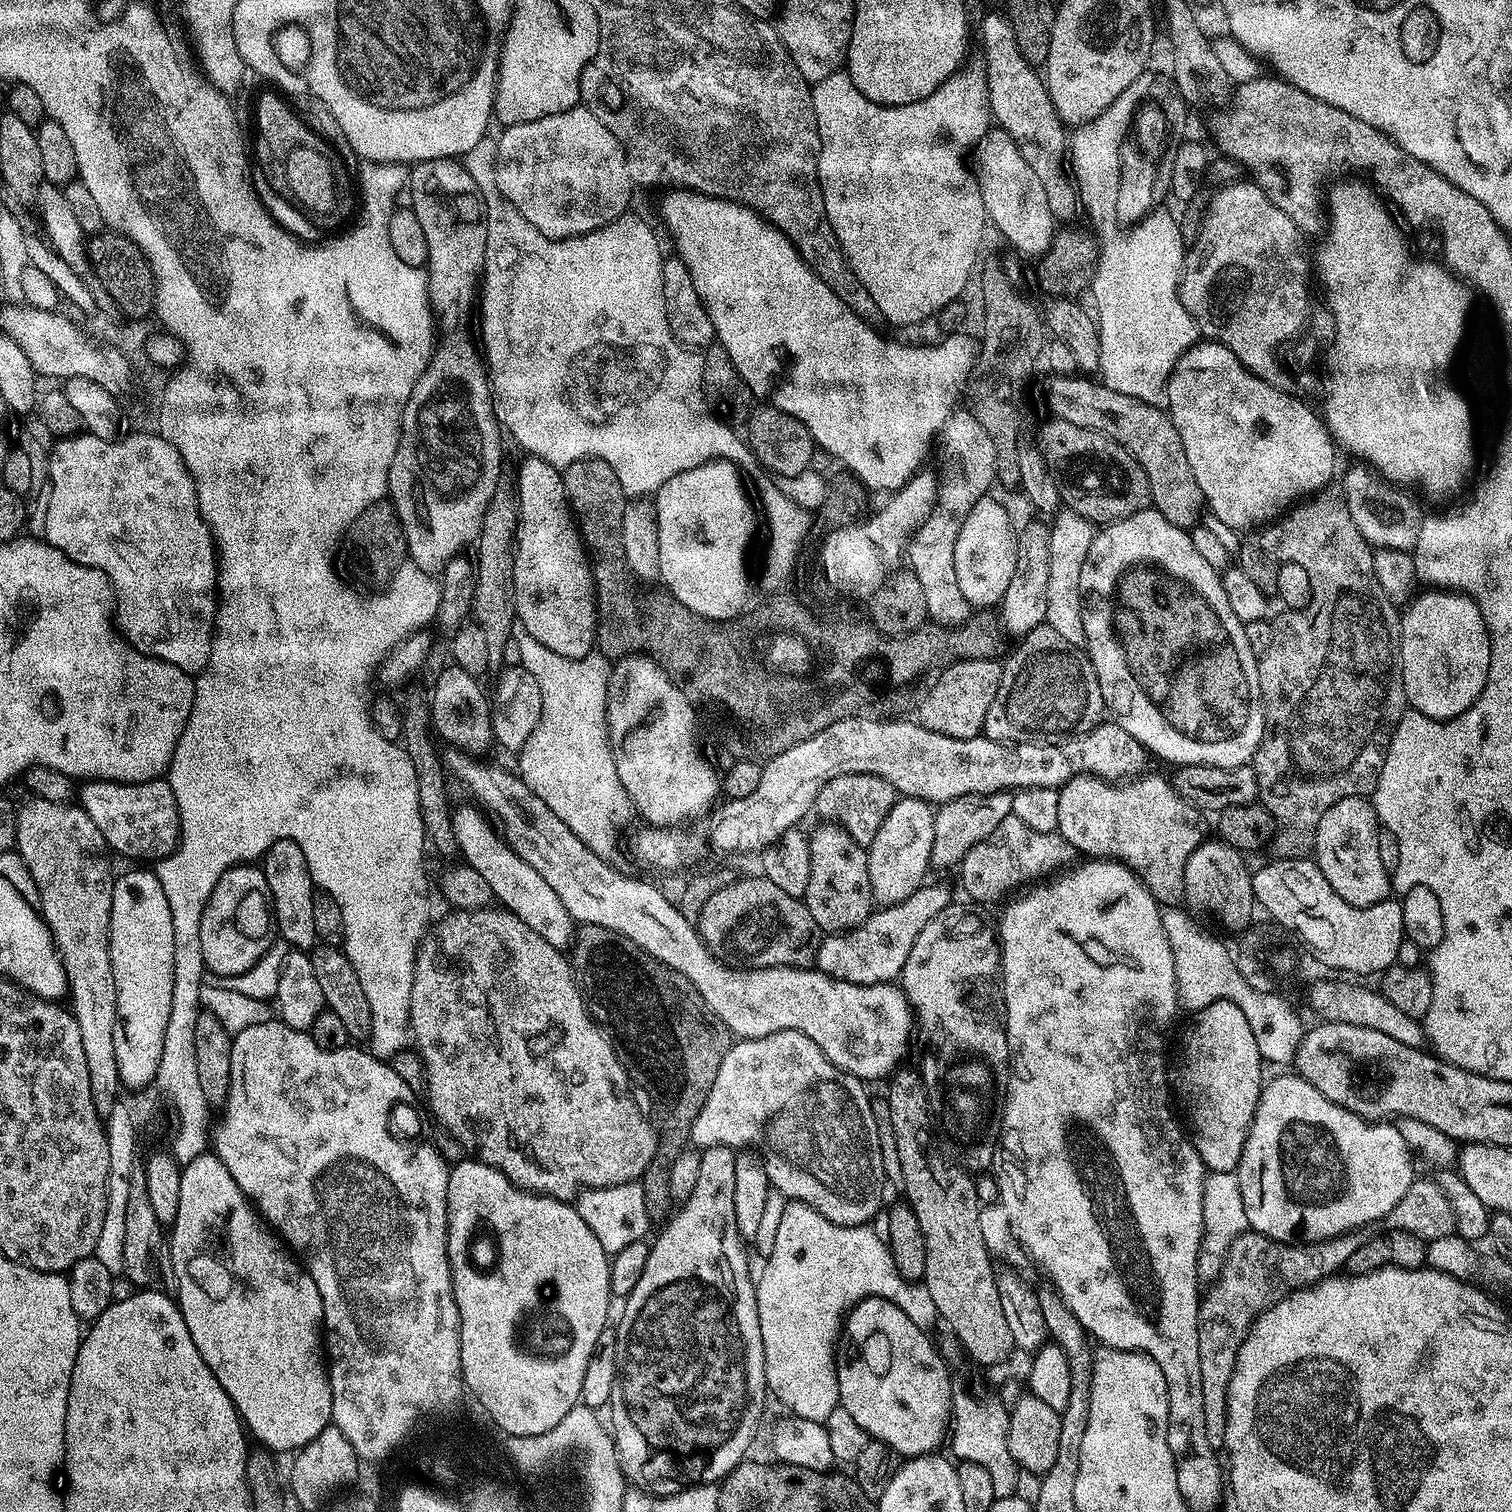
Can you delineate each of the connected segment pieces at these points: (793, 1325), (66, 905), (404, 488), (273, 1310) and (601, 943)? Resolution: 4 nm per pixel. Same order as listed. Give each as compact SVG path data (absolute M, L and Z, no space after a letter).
M797 1200L785 1203L782 1210L782 1223L778 1226L778 1238L774 1241L774 1250L767 1256L763 1263L764 1269L758 1272L758 1279L755 1281L755 1286L756 1301L758 1302L758 1318L762 1326L762 1350L764 1351L766 1382L768 1383L768 1392L771 1395L776 1395L789 1408L789 1413L793 1417L823 1422L830 1418L830 1414L839 1405L840 1395L838 1394L838 1374L836 1373L838 1341L842 1335L845 1319L855 1304L871 1296L877 1296L878 1298L886 1298L890 1302L894 1302L894 1306L898 1306L905 1314L913 1318L920 1318L923 1312L930 1316L930 1318L936 1316L934 1298L930 1298L930 1290L926 1290L919 1283L902 1278L902 1274L898 1274L898 1266L894 1266L894 1258L892 1257L892 1252L888 1249L888 1245L882 1242L882 1238L878 1238L878 1234L872 1232L871 1227L847 1228L846 1226L838 1226L834 1222L830 1222L822 1214L818 1214L818 1210L814 1210Z
M35 798L29 799L29 804L20 804L16 813L16 846L15 851L19 852L20 857L26 862L26 870L30 870L30 874L34 874L34 882L38 886L38 894L40 895L40 903L38 911L48 924L52 937L56 940L56 948L60 952L60 961L66 970L68 978L68 993L70 995L70 1011L72 1016L78 1022L78 1031L82 1033L82 1050L86 1054L86 1066L90 1069L90 1094L94 1098L94 1110L101 1118L111 1117L114 1106L118 1102L116 1096L122 1092L120 1083L120 1075L118 1074L118 1058L114 1058L114 1022L116 1021L116 1003L118 1002L118 990L114 990L114 970L110 962L110 946L108 945L108 931L110 930L110 910L112 909L112 882L114 879L114 871L112 872L112 864L108 861L110 849L106 838L102 836L102 832L98 827L94 826L94 821L90 818L90 814L81 807L79 803L69 802L46 802Z
M434 158L433 160L419 161L411 169L410 175L406 180L407 195L412 195L410 207L414 214L418 214L418 222L422 226L422 231L426 233L426 250L428 251L428 263L426 271L428 273L428 307L432 310L435 327L438 329L438 343L435 345L432 356L428 360L426 370L418 378L414 386L412 396L409 397L404 407L404 413L400 419L400 445L394 454L394 462L388 471L388 496L393 506L396 508L398 518L404 527L406 542L410 549L411 563L417 564L422 570L436 574L444 569L452 558L459 555L466 544L470 545L477 539L480 528L483 525L483 516L486 514L487 507L490 506L491 499L501 487L500 484L500 436L502 437L502 425L496 418L496 406L492 395L492 385L488 382L488 368L486 367L485 357L481 349L472 341L472 336L468 333L468 323L472 320L473 309L478 304L478 293L482 288L482 277L484 275L484 255L486 246L490 243L490 220L486 215L486 206L484 210L484 196L480 193L480 188L476 185L476 180L470 173L466 172L461 166L461 161L456 158L443 160Z
M205 1154L194 1158L182 1168L182 1187L178 1198L178 1218L170 1226L170 1256L172 1252L172 1272L176 1275L176 1292L174 1299L180 1306L180 1313L190 1330L190 1338L194 1338L194 1346L198 1346L198 1354L202 1354L202 1362L210 1366L214 1378L218 1378L220 1391L227 1399L234 1402L236 1412L247 1431L253 1437L261 1440L261 1445L273 1453L295 1453L306 1446L324 1428L332 1424L332 1387L328 1381L326 1367L326 1352L322 1347L322 1329L324 1327L324 1307L322 1294L308 1273L308 1269L290 1251L287 1244L262 1219L259 1211L254 1207L253 1201L245 1196L244 1192L230 1178L230 1170L226 1170L223 1162L214 1154Z
M580 924L570 949L570 963L572 974L576 978L576 987L580 989L580 995L584 997L592 1019L618 1041L620 1063L623 1064L629 1081L635 1087L637 1084L652 1103L650 1120L656 1134L656 1150L640 1183L643 1186L649 1221L654 1224L665 1223L671 1217L676 1202L670 1190L670 1172L676 1158L689 1145L692 1124L710 1094L710 1086L714 1086L714 1078L718 1078L718 1066L722 1066L722 1058L726 1058L734 1037L726 1025L708 1009L702 994L698 994L696 987L685 976L658 962L658 958L646 954L646 950L634 946L630 938L614 930L593 924Z

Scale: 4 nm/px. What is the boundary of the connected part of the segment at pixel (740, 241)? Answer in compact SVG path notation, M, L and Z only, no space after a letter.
M668 190L664 196L664 201L660 204L660 216L664 219L664 224L668 227L668 232L672 235L672 240L676 243L674 248L675 255L679 256L680 261L684 263L684 269L690 274L694 290L698 298L703 302L706 314L716 331L716 343L721 344L729 354L730 361L738 370L738 374L745 380L746 386L752 392L757 401L767 402L771 407L782 410L798 422L802 422L810 430L812 443L816 445L821 453L829 452L836 460L841 460L845 464L847 471L855 476L865 489L873 493L884 492L891 494L897 488L903 488L917 472L921 471L924 459L928 456L928 451L932 448L932 442L940 435L940 429L944 423L953 419L956 399L961 399L962 393L967 389L968 377L972 374L972 365L978 355L978 344L967 336L967 331L961 330L952 335L945 335L943 340L946 344L944 348L920 348L920 352L908 352L908 348L895 340L884 341L875 331L873 325L868 324L862 318L854 314L840 301L838 294L810 270L810 266L800 256L800 249L787 240L779 230L761 213L754 211L753 208L747 208L734 200L723 200L717 196L705 196L702 192L691 190Z

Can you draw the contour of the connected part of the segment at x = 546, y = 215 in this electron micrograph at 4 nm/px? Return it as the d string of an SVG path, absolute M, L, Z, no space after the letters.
M577 106L534 122L509 124L503 131L496 144L496 188L501 192L500 196L513 204L532 228L546 234L546 238L565 240L571 236L584 236L629 211L634 185L626 166L624 147L598 118L594 118L590 109Z

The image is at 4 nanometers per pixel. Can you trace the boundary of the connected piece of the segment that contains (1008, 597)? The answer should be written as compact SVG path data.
M1036 520L1019 529L1016 538L1016 561L1014 578L1006 586L1006 594L998 605L998 619L1003 635L1022 638L1046 621L1046 585L1050 578L1050 528L1047 523Z

